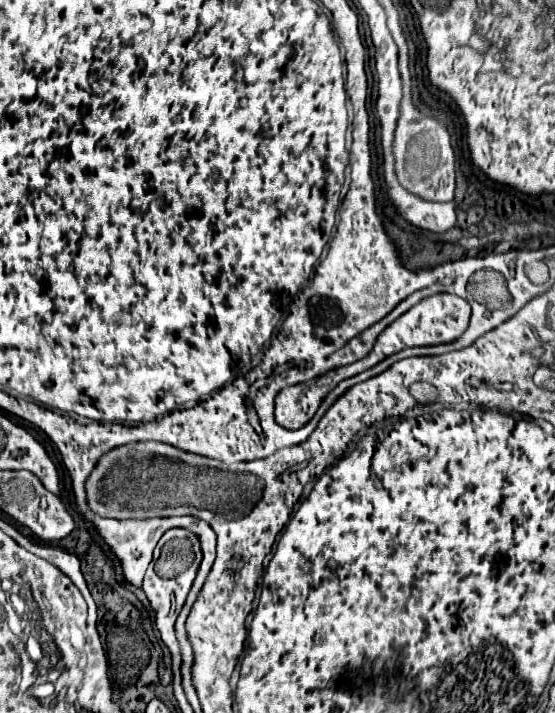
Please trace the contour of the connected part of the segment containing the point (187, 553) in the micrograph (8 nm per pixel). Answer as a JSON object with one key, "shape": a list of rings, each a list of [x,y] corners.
{"shape":[[[184,528],[168,530],[162,540],[168,540],[162,546],[162,560],[158,560],[156,576],[196,576],[202,562],[202,552],[198,538]]]}

